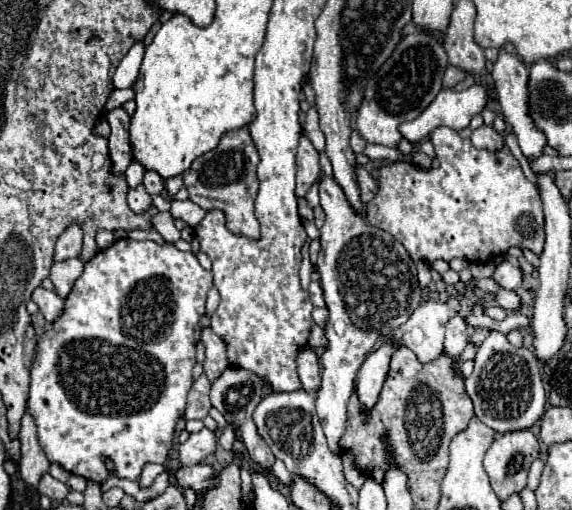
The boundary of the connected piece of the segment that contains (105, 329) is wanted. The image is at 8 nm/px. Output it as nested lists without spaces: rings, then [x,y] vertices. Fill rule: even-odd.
[[[122,238],[116,240],[112,246],[100,250],[92,260],[86,262],[82,276],[76,280],[72,292],[66,298],[64,312],[62,316],[52,324],[50,330],[46,330],[38,344],[36,344],[36,356],[32,362],[32,380],[30,380],[30,398],[28,398],[28,412],[36,422],[38,430],[38,442],[50,462],[60,464],[66,472],[82,476],[92,482],[106,482],[110,472],[106,468],[106,460],[114,462],[114,474],[118,478],[128,478],[136,482],[142,474],[142,468],[150,462],[154,464],[164,464],[168,458],[168,450],[172,446],[172,436],[174,436],[174,424],[178,418],[184,414],[186,406],[186,394],[192,386],[192,368],[196,364],[196,342],[194,342],[194,332],[198,326],[200,316],[204,314],[206,306],[206,294],[208,288],[212,286],[212,274],[206,272],[196,256],[192,252],[180,252],[174,248],[174,244],[156,244],[150,240],[130,240]]]

